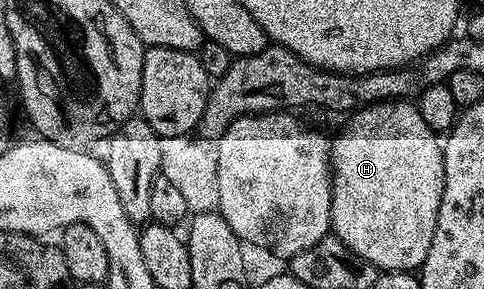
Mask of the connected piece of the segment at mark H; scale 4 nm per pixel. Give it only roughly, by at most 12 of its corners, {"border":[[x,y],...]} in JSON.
{"border":[[381,101],[333,138],[330,228],[379,271],[421,270],[443,142]]}

